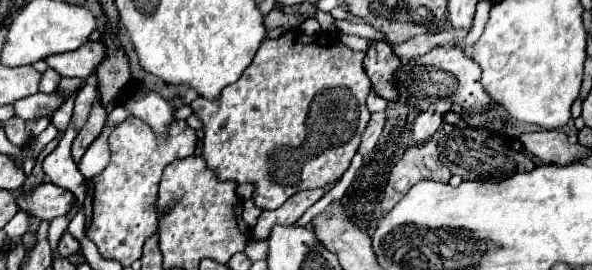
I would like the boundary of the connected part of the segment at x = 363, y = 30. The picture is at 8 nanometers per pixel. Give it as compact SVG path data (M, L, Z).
M350 17L350 19L344 19L344 21L336 21L336 27L342 31L342 33L356 33L360 37L366 37L366 39L386 39L380 31L376 31L374 27L370 27L364 19L360 17Z

